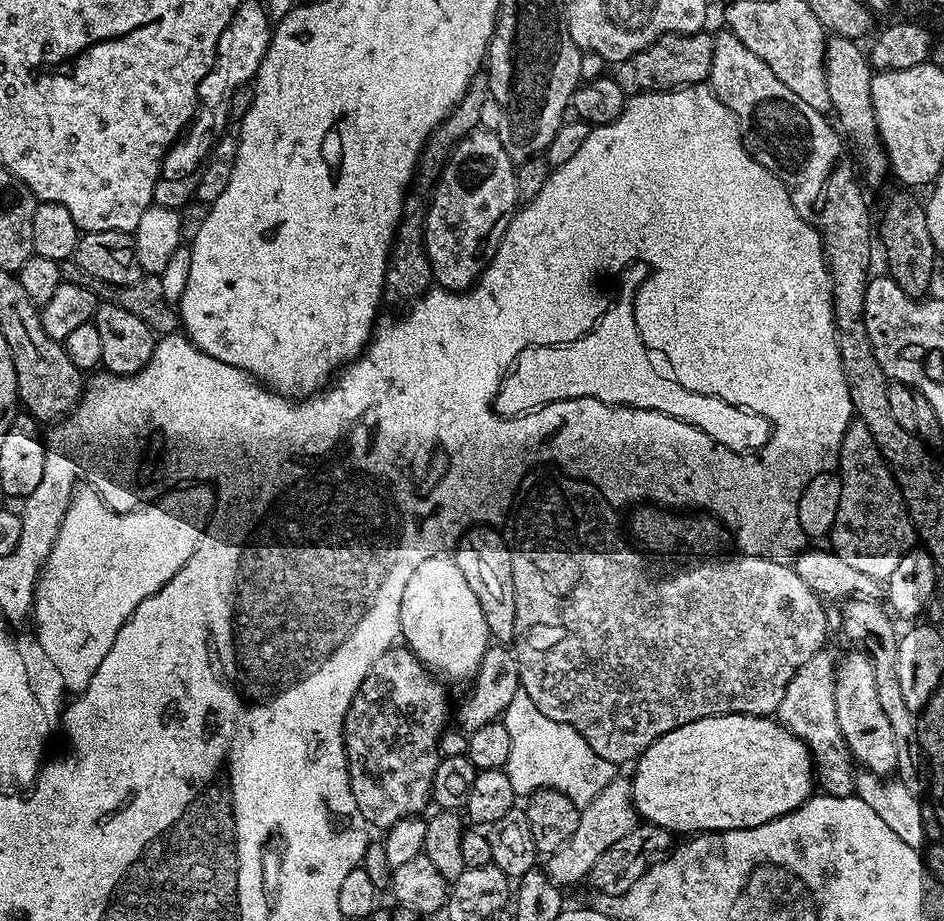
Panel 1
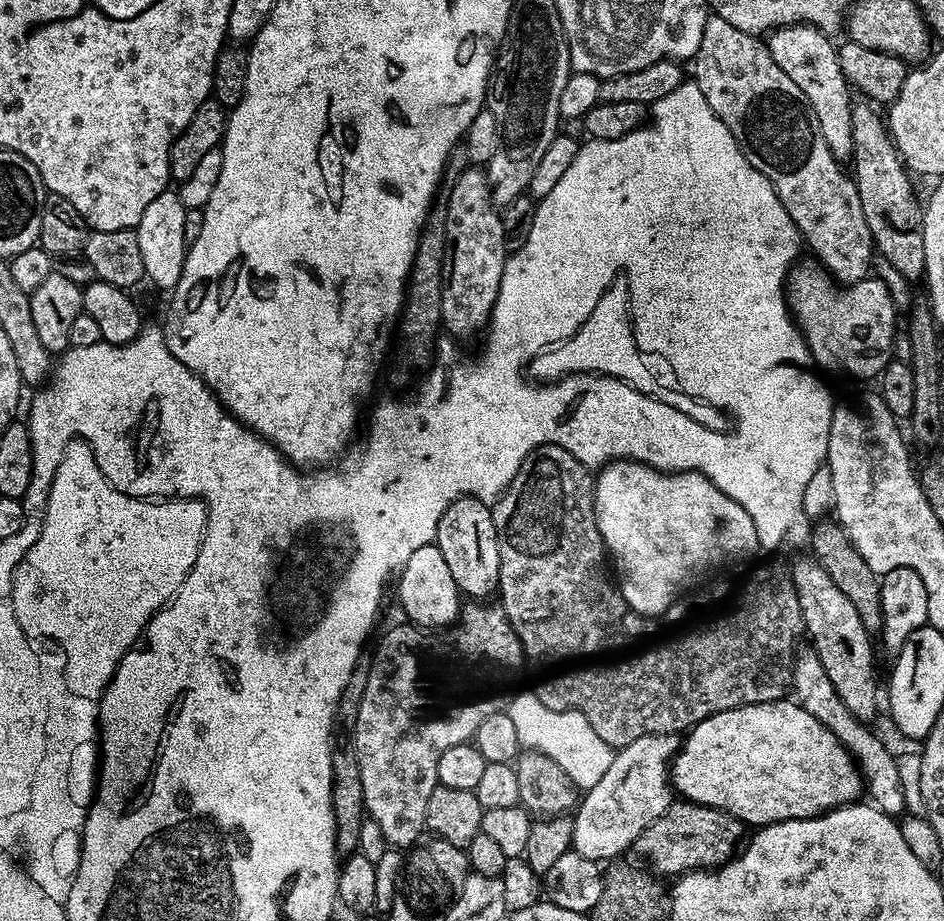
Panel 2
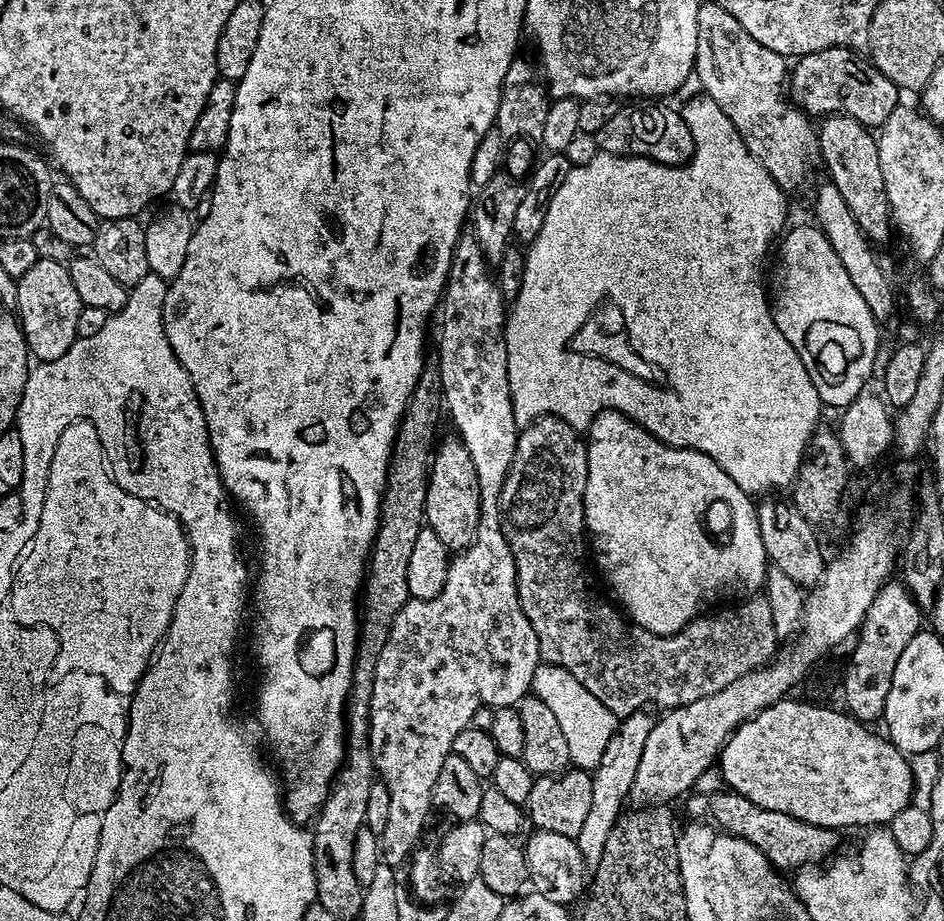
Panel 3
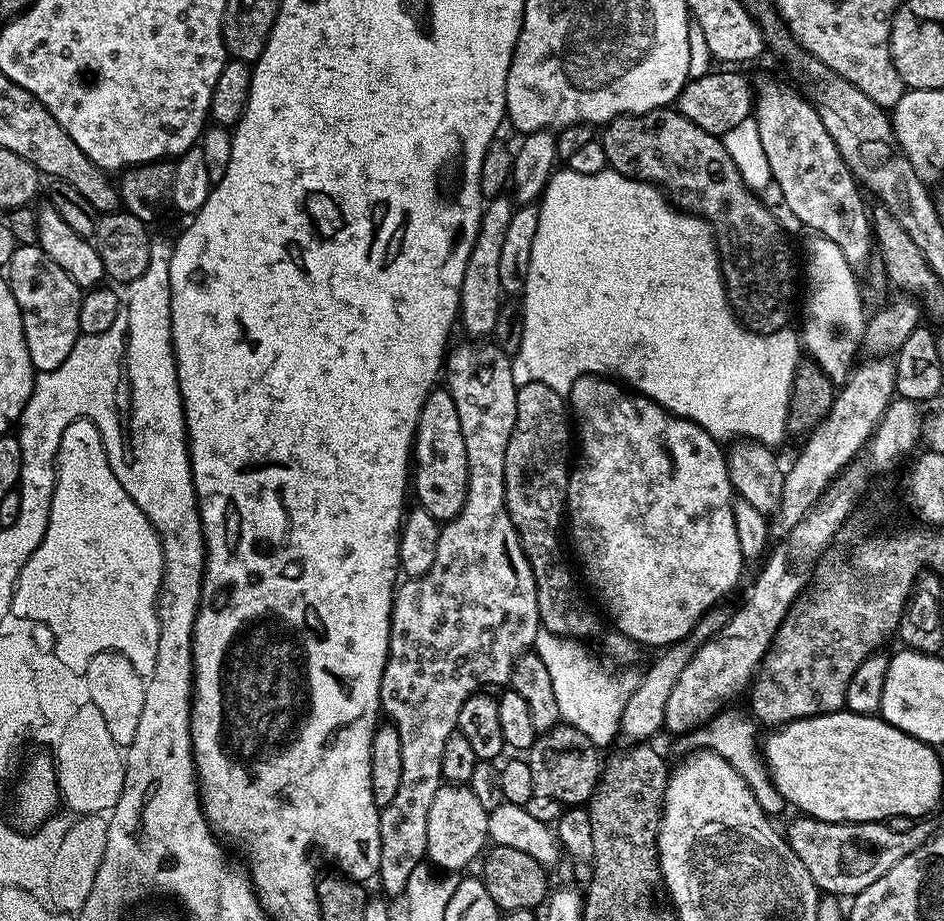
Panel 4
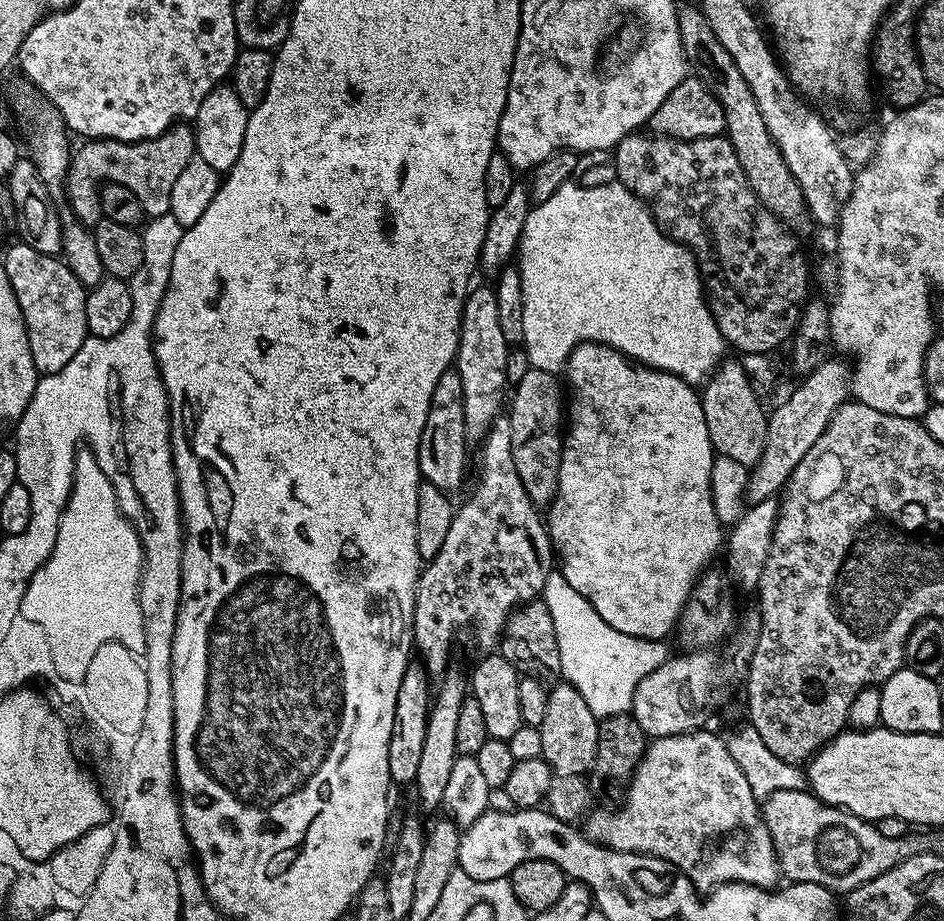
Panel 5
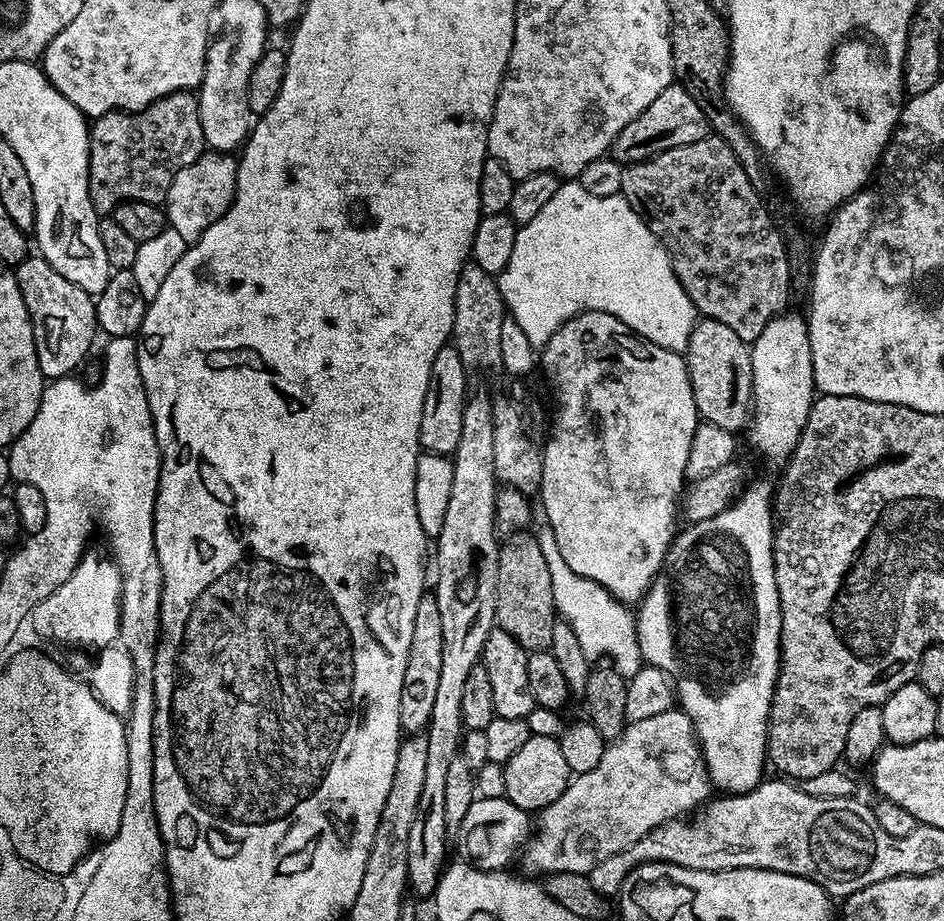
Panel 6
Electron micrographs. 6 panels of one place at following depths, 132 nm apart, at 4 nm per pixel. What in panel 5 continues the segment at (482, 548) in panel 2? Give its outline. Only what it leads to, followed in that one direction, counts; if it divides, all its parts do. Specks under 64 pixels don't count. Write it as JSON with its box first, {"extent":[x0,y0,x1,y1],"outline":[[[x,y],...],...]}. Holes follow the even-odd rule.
{"extent":[418,370,470,494],"outline":[[[449,370],[434,382],[434,398],[430,398],[430,410],[426,414],[426,426],[418,446],[418,462],[421,477],[427,483],[438,486],[438,490],[452,494],[464,480],[464,467],[468,464],[470,441],[466,434],[462,378]]]}

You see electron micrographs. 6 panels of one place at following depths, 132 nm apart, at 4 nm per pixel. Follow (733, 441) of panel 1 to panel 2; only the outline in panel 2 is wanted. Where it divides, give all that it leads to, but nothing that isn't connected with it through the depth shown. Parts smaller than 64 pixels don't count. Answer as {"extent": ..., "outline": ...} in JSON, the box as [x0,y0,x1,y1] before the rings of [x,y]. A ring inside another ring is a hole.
{"extent":[530,274,729,432],"outline":[[[621,274],[614,278],[612,285],[598,298],[598,306],[590,310],[590,314],[580,324],[580,329],[573,336],[561,340],[532,357],[530,361],[530,376],[536,382],[555,382],[566,376],[577,374],[595,374],[610,376],[613,381],[629,384],[636,392],[644,396],[653,396],[653,401],[659,402],[665,408],[678,410],[686,418],[694,418],[698,426],[706,426],[706,430],[723,432],[729,427],[729,417],[713,404],[700,400],[696,396],[681,390],[679,387],[667,388],[658,377],[652,373],[652,368],[644,364],[645,357],[636,347],[636,336],[632,332],[632,317],[628,303],[627,275]]]}

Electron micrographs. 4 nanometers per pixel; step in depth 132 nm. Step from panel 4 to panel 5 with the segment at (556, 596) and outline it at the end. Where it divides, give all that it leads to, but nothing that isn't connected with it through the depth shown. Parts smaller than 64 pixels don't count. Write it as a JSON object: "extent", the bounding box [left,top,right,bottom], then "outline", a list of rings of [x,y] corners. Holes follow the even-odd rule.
{"extent":[507,367,566,506],"outline":[[[529,367],[522,382],[515,384],[510,392],[512,412],[509,411],[507,417],[512,431],[514,470],[518,470],[518,478],[522,478],[526,494],[537,506],[551,505],[558,490],[560,452],[564,449],[562,429],[566,424],[566,396],[561,381],[559,384],[556,379],[551,372]]]}

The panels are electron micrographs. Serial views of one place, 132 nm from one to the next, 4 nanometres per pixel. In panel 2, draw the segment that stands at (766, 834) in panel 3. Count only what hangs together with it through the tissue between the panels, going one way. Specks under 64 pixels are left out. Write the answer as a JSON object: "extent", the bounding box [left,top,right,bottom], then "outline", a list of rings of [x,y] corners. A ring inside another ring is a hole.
{"extent":[634,799,745,878],"outline":[[[681,799],[673,802],[660,818],[643,830],[635,842],[634,852],[652,863],[650,868],[653,873],[661,877],[679,878],[686,872],[712,870],[731,860],[745,832],[745,825],[741,824],[738,818],[717,808]]]}

